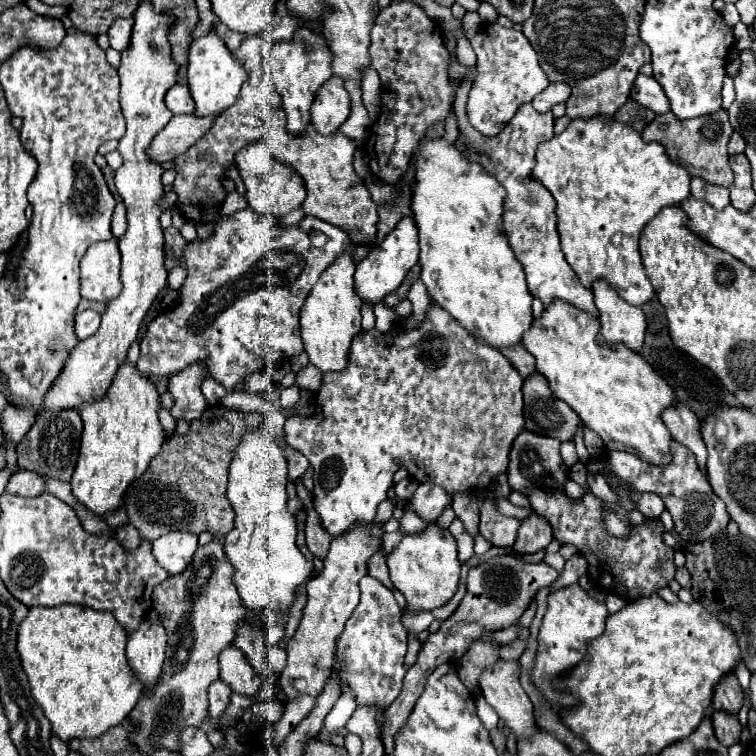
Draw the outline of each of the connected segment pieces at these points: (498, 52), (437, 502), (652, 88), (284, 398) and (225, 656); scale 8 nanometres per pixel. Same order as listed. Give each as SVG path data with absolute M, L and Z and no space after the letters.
M500 24L484 26L470 40L470 44L478 56L478 76L472 82L466 102L468 120L480 134L496 136L524 102L530 102L538 92L548 86L548 80L538 64L538 54L530 46L528 38L514 28L508 30Z
M420 484L418 490L414 492L414 496L410 498L410 508L424 518L426 522L436 522L436 518L444 512L444 508L448 508L452 504L450 494L436 486L436 484Z
M638 74L634 80L634 88L630 90L630 98L636 100L640 106L654 110L656 114L668 112L668 98L664 96L664 90L656 80Z
M290 386L280 392L280 406L282 408L292 408L298 402L298 386Z
M234 644L220 652L220 678L226 680L234 692L244 696L254 696L260 690L260 682L256 682L254 668Z

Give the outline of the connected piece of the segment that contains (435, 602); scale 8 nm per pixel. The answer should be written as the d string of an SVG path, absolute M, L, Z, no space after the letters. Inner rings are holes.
M430 524L418 536L404 536L402 542L386 556L386 564L394 588L406 598L406 612L410 614L440 608L456 594L460 580L456 540L448 530L442 530L436 524Z

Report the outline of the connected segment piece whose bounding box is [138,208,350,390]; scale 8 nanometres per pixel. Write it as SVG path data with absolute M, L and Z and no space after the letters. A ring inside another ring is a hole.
M246 208L246 210L234 212L234 214L230 214L230 216L224 216L222 222L216 222L212 236L208 236L206 240L194 240L194 242L190 242L190 244L184 248L184 254L182 254L182 258L178 260L178 264L182 264L182 266L186 268L186 280L184 280L184 286L180 288L180 302L178 302L172 310L166 310L164 314L160 314L156 320L150 322L150 326L148 326L148 330L146 330L146 336L144 336L144 340L140 342L140 358L138 358L138 368L140 368L140 372L142 372L144 376L168 376L168 378L170 378L170 376L182 372L184 368L188 368L188 366L192 366L192 364L196 364L196 362L202 362L202 364L206 364L208 374L210 374L216 382L220 382L224 388L232 390L244 376L248 376L248 374L252 374L252 372L264 371L266 366L270 366L270 364L274 364L274 362L278 362L278 360L298 356L298 354L304 350L304 348L302 348L304 344L302 344L302 338L300 338L298 312L300 312L300 308L302 308L306 296L310 294L310 290L312 290L314 284L318 282L320 274L328 268L328 264L332 264L340 254L348 252L348 242L350 242L348 236L346 236L340 228L336 228L336 226L324 222L324 220L318 220L318 218L314 218L314 216L304 216L304 218L302 218L298 224L294 224L294 226L284 226L282 220L276 220L276 216L260 214L260 212L252 210L252 208ZM314 232L322 232L322 234L326 236L326 242L324 242L322 246L314 246L314 244L312 244L312 234L314 234Z

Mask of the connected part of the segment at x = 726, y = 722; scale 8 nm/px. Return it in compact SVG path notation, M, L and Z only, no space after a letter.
M712 712L712 726L714 726L714 734L720 740L720 744L732 746L740 740L742 726L736 716L730 716L726 712Z

